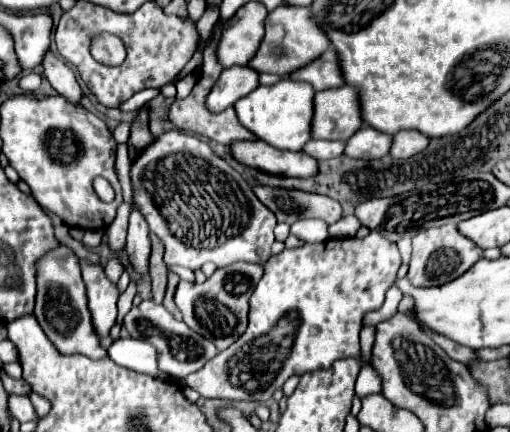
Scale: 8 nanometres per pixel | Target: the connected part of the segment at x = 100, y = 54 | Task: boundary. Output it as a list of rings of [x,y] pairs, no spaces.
[[[97,36],[93,38],[91,44],[91,56],[101,62],[101,64],[109,64],[109,66],[117,66],[125,60],[125,48],[121,44],[119,38],[115,36]]]

